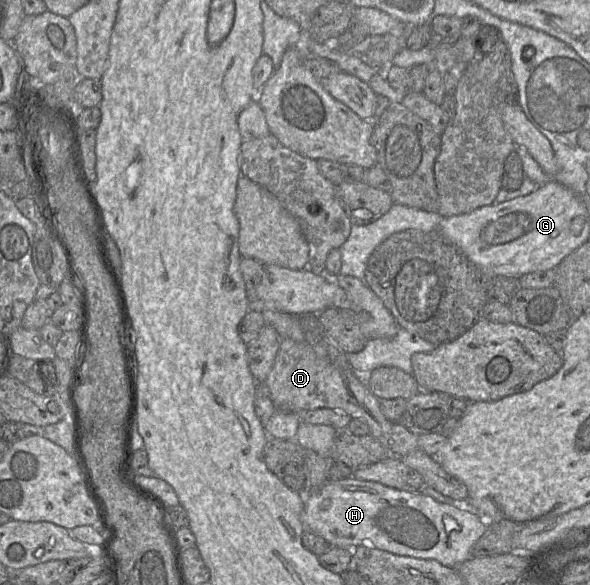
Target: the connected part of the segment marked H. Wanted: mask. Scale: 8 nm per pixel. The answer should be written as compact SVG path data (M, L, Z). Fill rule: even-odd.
M353 476L327 480L318 490L306 494L300 519L304 531L323 537L332 547L355 548L366 545L400 556L434 559L450 568L457 568L471 557L473 546L485 533L488 525L483 517L471 509L460 509L420 492L398 490Z

